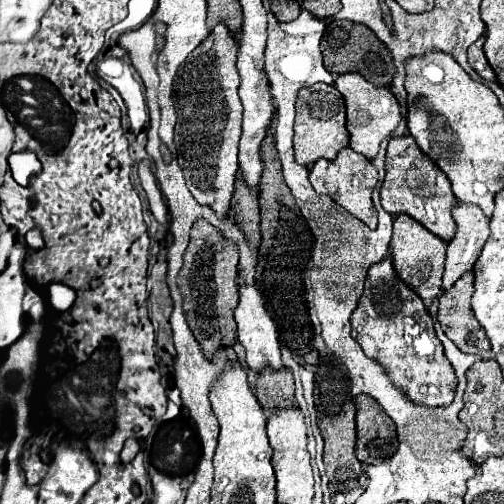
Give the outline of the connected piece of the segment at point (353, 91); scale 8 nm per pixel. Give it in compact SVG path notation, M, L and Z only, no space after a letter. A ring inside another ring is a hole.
M359 73L339 75L337 81L335 81L335 87L343 93L345 105L347 105L347 131L351 135L349 147L355 153L359 153L359 155L363 155L367 159L375 159L381 141L391 137L391 133L397 129L397 125L401 121L399 103L395 99L395 95L387 87L371 85Z

